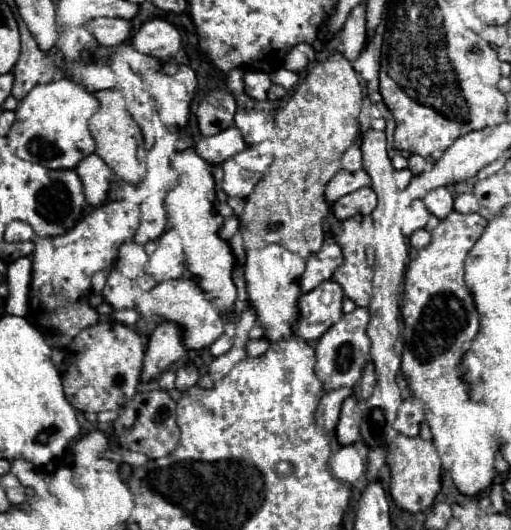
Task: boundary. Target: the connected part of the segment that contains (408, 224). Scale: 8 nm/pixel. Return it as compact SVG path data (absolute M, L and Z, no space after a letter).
M413 201L413 203L409 205L407 217L403 219L403 235L409 237L413 231L425 227L427 219L429 219L429 213L427 213L423 201Z

